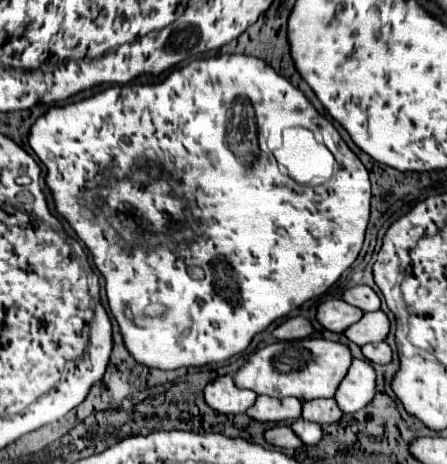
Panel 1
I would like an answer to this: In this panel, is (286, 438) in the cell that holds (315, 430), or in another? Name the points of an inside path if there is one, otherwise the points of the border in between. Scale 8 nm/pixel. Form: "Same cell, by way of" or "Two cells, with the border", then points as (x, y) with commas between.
Two cells, with the border (290, 427), (293, 431), (295, 431), (296, 436), (303, 442), (304, 448)

